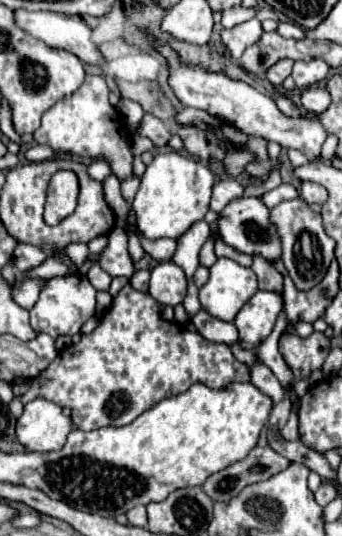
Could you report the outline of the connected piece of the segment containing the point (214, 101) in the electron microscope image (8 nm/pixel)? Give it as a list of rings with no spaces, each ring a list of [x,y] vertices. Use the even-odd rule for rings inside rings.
[[[156,41],[154,47],[160,49],[160,53],[168,59],[168,63],[170,63],[170,85],[172,85],[176,97],[186,107],[204,109],[204,111],[208,111],[208,113],[224,119],[226,123],[232,123],[234,127],[246,131],[248,135],[274,141],[278,145],[282,145],[282,147],[298,149],[310,161],[320,157],[320,149],[322,149],[322,143],[326,139],[326,131],[322,129],[322,125],[316,119],[310,121],[310,119],[304,119],[304,117],[298,117],[298,119],[286,117],[286,115],[282,115],[278,111],[278,107],[276,107],[276,103],[274,103],[272,97],[256,91],[248,83],[232,81],[226,75],[208,73],[208,71],[202,71],[200,67],[186,67],[186,65],[180,63],[180,59],[176,57],[176,53],[168,45],[164,45],[162,41]]]

